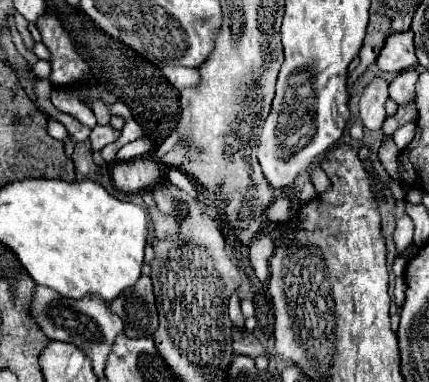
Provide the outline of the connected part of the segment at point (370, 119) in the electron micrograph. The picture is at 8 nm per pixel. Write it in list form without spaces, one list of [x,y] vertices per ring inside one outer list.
[[[374,79],[370,85],[366,85],[360,97],[360,119],[366,129],[376,131],[382,127],[386,119],[384,111],[386,99],[388,99],[388,83],[384,79]]]

